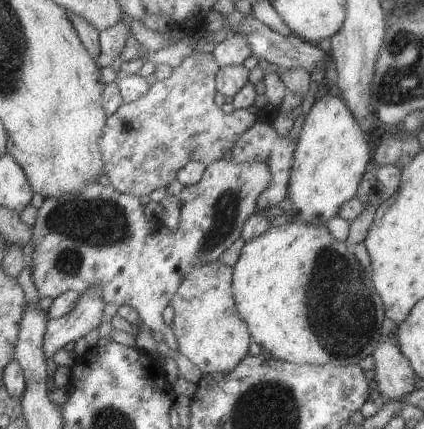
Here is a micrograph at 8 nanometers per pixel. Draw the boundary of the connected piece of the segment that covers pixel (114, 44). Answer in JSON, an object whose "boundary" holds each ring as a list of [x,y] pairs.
{"boundary":[[[119,20],[115,25],[98,32],[99,53],[94,57],[94,62],[101,67],[109,67],[115,57],[121,56],[121,49],[127,39],[128,26]]]}

